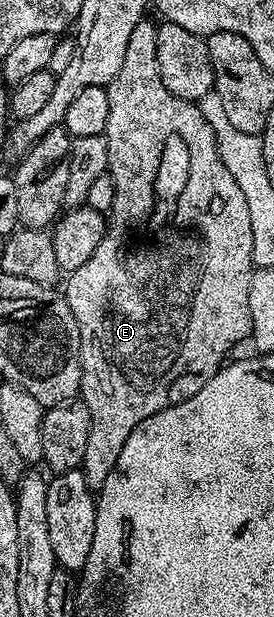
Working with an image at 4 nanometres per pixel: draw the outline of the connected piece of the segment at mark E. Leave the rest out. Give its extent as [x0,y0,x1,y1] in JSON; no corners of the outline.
[64,18,256,490]

